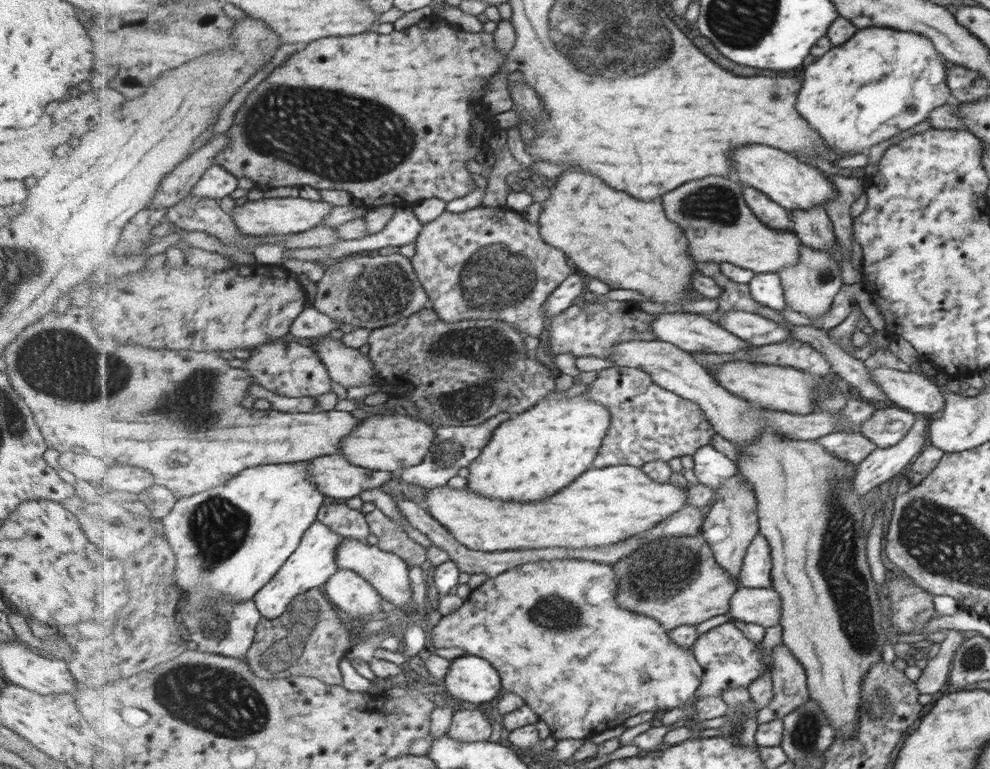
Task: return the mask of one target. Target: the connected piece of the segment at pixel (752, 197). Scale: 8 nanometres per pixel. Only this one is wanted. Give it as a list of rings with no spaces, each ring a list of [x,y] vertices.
[[[745,188],[745,201],[750,206],[751,211],[771,230],[781,230],[789,232],[791,230],[792,220],[788,216],[789,212],[782,208],[781,205],[770,200],[755,188]]]

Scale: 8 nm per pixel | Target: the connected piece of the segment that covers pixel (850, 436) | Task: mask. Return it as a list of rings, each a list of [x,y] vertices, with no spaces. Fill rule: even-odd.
[[[835,431],[834,433],[821,436],[816,441],[827,451],[833,453],[839,460],[851,462],[857,466],[866,456],[876,448],[871,439],[865,438],[860,431],[846,433]]]

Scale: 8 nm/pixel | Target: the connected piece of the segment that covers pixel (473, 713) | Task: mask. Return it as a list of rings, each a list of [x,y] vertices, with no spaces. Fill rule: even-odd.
[[[459,710],[453,712],[447,734],[461,743],[488,741],[493,734],[493,726],[483,712],[477,710]]]

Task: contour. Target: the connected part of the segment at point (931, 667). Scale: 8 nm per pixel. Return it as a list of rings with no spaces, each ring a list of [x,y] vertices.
[[[954,629],[947,631],[945,638],[940,642],[940,649],[937,654],[927,662],[927,665],[923,668],[921,675],[915,682],[919,694],[935,694],[947,683],[951,660],[962,641],[961,631]]]

